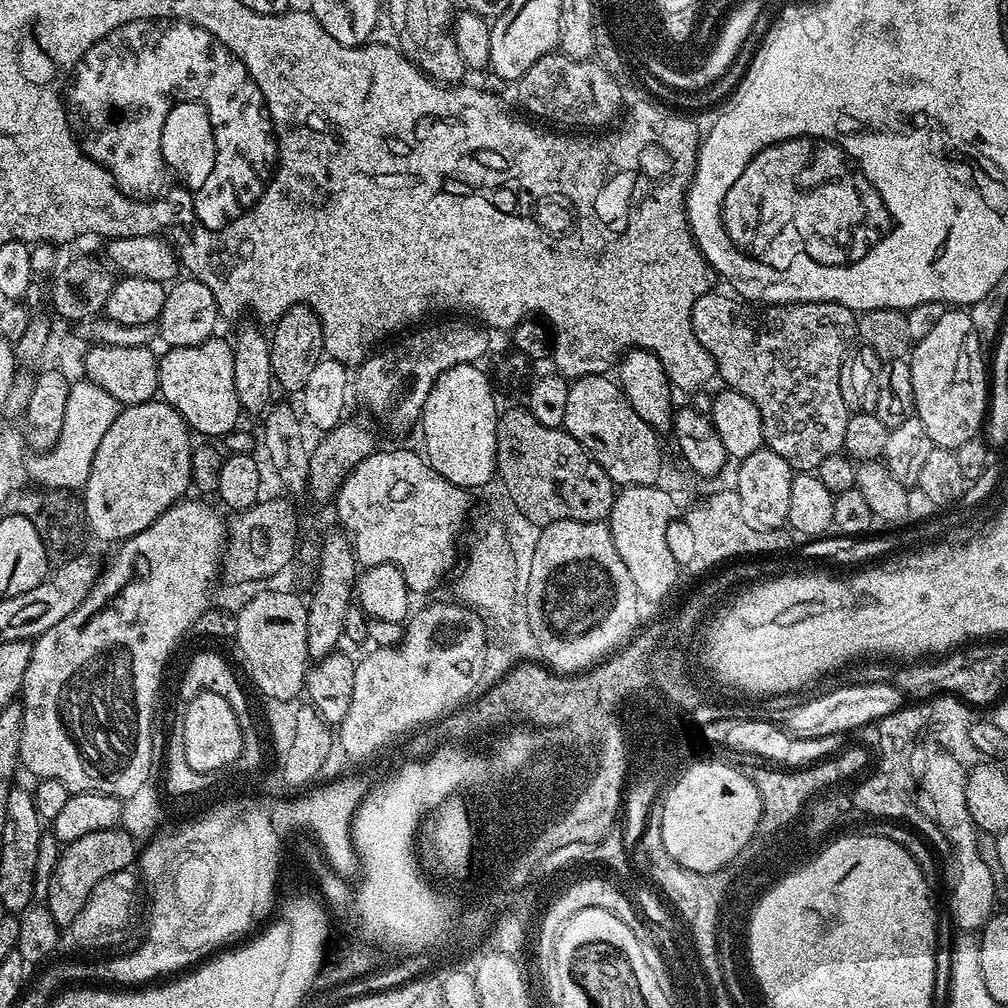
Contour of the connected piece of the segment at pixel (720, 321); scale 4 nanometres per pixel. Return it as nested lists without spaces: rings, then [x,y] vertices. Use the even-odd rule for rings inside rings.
[[[719,290],[707,292],[692,311],[692,332],[712,356],[715,371],[733,392],[742,394],[758,406],[766,447],[786,458],[796,472],[815,472],[822,458],[841,451],[846,438],[849,410],[842,402],[840,371],[842,358],[850,347],[848,331],[855,329],[857,317],[852,309],[821,300],[805,304],[789,302],[771,306],[753,306],[735,295],[723,296]]]

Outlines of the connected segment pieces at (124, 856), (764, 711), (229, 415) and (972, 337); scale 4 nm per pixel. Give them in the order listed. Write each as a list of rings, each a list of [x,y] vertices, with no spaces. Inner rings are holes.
[[[119,827],[86,834],[86,838],[78,838],[78,842],[67,845],[61,851],[57,868],[53,872],[46,901],[50,914],[54,914],[54,922],[61,926],[68,926],[74,922],[75,916],[82,911],[95,893],[98,882],[108,875],[127,869],[133,863],[131,860],[135,856],[137,859],[137,843],[132,840],[128,832]]]
[[[848,684],[845,688],[836,688],[833,692],[824,692],[813,700],[800,700],[788,709],[775,712],[765,706],[759,709],[759,719],[779,724],[785,732],[796,738],[822,738],[830,734],[849,734],[863,724],[885,721],[888,716],[901,711],[906,697],[893,686],[884,684]]]
[[[213,338],[202,342],[198,346],[186,346],[185,348],[168,348],[165,351],[165,356],[161,355],[159,357],[160,362],[160,390],[159,395],[162,397],[165,404],[170,405],[174,410],[180,412],[180,416],[189,426],[189,429],[193,433],[199,434],[201,432],[201,437],[204,438],[216,438],[212,436],[217,436],[217,438],[223,438],[228,432],[232,432],[238,428],[240,416],[242,417],[242,409],[240,406],[240,399],[238,398],[238,390],[234,390],[234,354],[232,353],[232,345],[226,339],[220,340],[221,338]]]
[[[945,310],[942,318],[934,322],[930,334],[915,341],[910,352],[910,378],[914,378],[916,417],[922,426],[926,426],[926,434],[930,434],[935,447],[955,450],[962,446],[962,442],[970,442],[981,435],[990,403],[990,372],[986,367],[985,352],[985,345],[974,331],[974,322],[970,322],[964,310]]]

